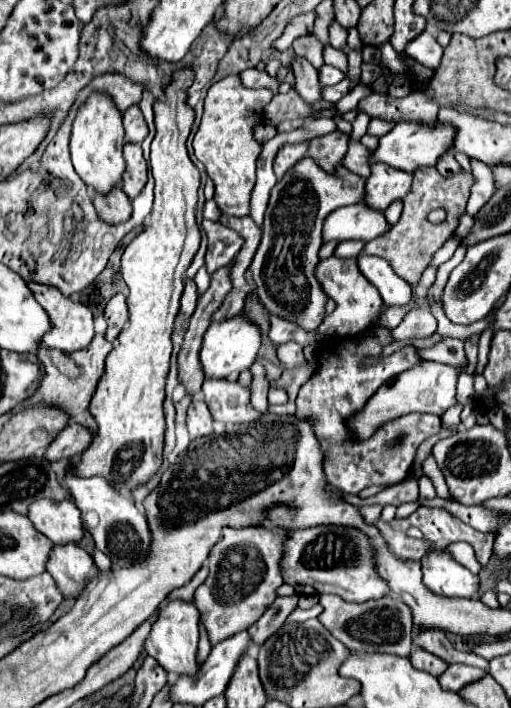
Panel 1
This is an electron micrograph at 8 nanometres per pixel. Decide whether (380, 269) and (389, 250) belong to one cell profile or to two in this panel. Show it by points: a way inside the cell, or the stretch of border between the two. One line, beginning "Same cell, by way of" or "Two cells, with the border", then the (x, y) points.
Two cells, with the border (363, 253), (383, 258), (400, 278), (414, 286)

